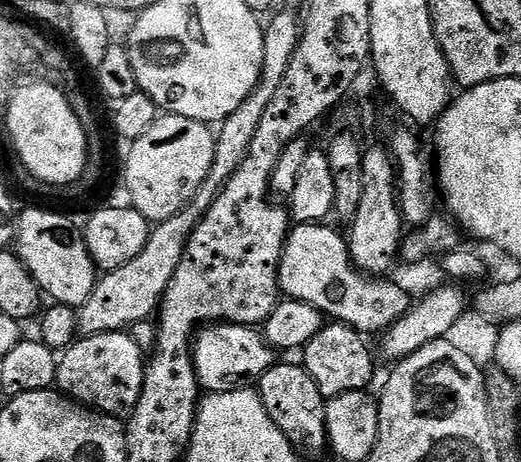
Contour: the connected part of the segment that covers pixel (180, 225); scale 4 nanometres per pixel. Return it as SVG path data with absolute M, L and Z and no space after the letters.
M267 75L266 79L259 79L257 86L242 103L227 115L226 119L222 122L222 129L217 133L215 144L215 155L211 163L211 168L207 172L206 178L196 188L196 193L193 201L189 206L186 205L180 208L177 212L170 214L167 218L160 220L148 234L148 238L143 245L143 248L130 259L127 263L121 267L116 268L113 271L102 274L97 280L94 288L92 288L90 294L87 295L86 300L79 305L76 310L76 320L78 326L82 329L87 329L86 332L98 333L100 331L115 331L126 328L125 325L135 323L143 320L151 310L156 308L158 301L162 298L162 293L168 285L168 281L172 279L173 273L176 271L176 267L179 264L180 257L183 255L183 247L186 243L186 238L190 235L192 229L198 223L200 217L208 210L212 201L218 195L219 189L227 182L228 177L235 172L240 160L246 154L248 147L252 140L256 138L257 130L260 128L259 121L265 105L269 103L271 97L271 90L275 81L271 75Z

